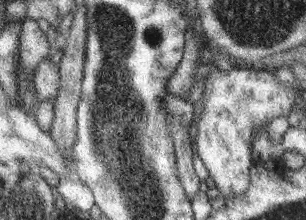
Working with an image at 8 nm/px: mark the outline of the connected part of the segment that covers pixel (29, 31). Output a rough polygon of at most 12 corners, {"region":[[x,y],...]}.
{"region":[[34,19],[21,20],[18,70],[32,76],[50,55]]}

